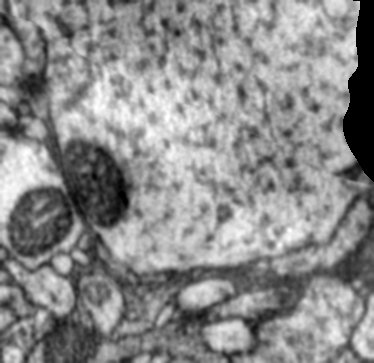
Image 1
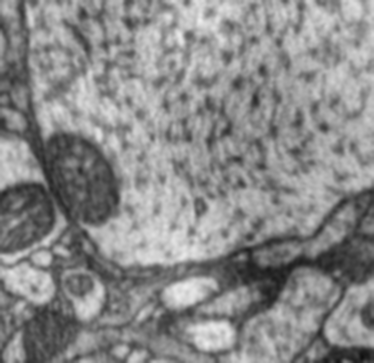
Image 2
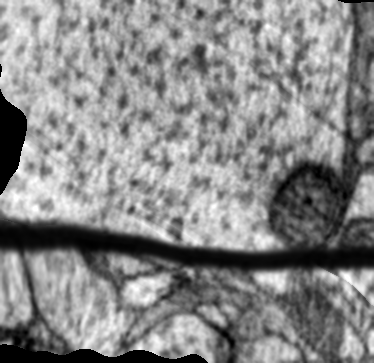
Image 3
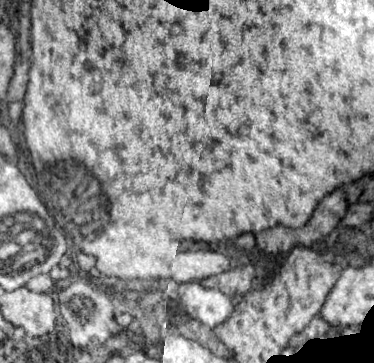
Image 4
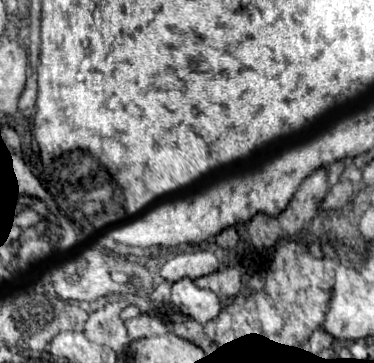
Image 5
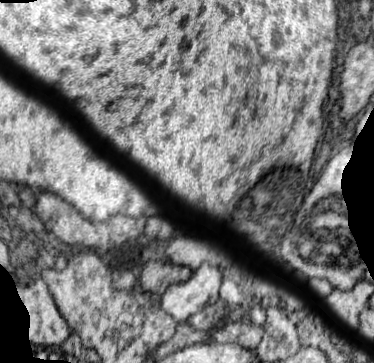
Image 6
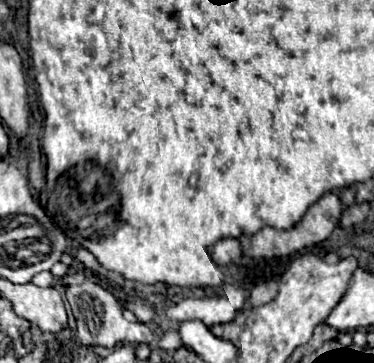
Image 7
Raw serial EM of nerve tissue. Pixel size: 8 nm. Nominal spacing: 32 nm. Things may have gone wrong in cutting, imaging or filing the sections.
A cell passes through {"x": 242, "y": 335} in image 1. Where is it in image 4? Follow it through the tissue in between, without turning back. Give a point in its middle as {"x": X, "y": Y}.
{"x": 214, "y": 309}

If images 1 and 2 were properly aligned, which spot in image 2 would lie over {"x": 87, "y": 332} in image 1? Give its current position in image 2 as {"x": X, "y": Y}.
{"x": 67, "y": 319}

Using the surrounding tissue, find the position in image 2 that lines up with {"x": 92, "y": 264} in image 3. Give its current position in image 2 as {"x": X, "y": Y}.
{"x": 263, "y": 306}

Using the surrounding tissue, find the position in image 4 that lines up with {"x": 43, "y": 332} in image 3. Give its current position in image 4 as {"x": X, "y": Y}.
{"x": 313, "y": 326}

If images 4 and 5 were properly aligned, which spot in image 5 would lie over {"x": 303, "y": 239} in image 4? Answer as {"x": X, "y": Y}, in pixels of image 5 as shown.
{"x": 286, "y": 227}

